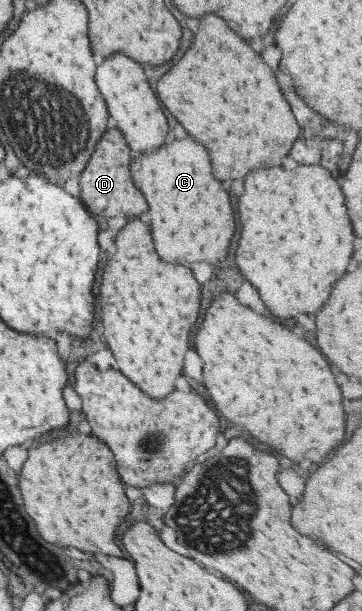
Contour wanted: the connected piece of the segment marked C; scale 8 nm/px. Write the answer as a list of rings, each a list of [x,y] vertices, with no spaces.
[[[185,138],[173,140],[153,154],[137,154],[131,176],[149,204],[153,242],[161,260],[217,264],[227,256],[235,234],[235,212],[229,194],[213,178],[209,154],[201,144]]]

